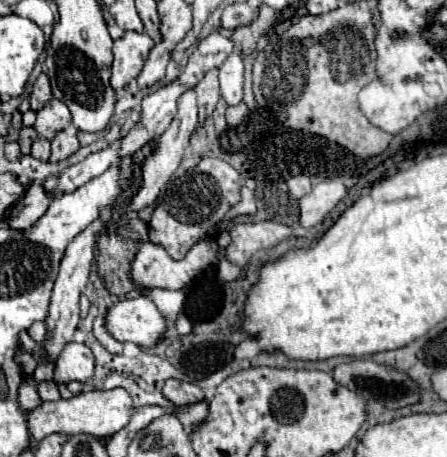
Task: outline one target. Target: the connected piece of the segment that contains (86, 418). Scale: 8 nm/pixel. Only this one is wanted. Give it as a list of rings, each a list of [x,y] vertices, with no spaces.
[[[110,389],[110,391],[82,391],[72,399],[60,399],[54,403],[42,403],[34,411],[28,413],[28,429],[36,441],[42,441],[50,433],[90,433],[96,437],[112,437],[118,433],[132,415],[132,399],[124,389]]]

